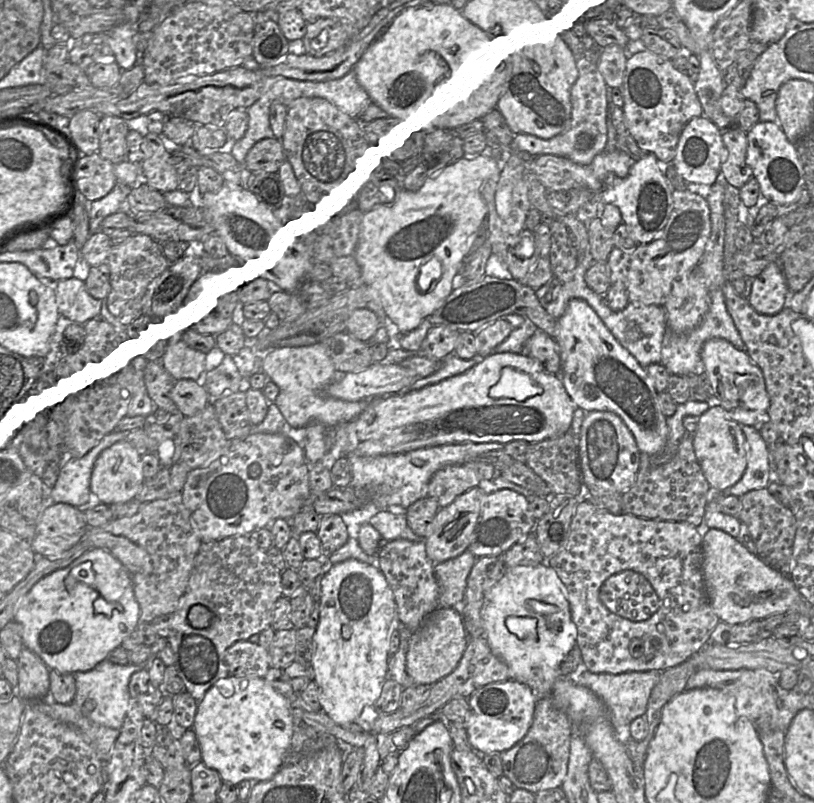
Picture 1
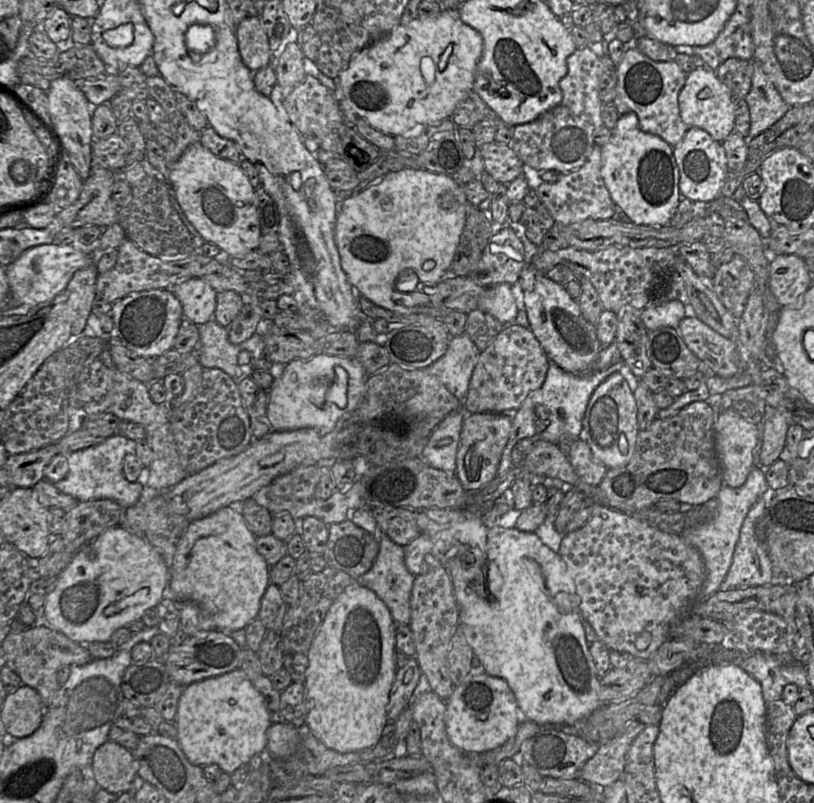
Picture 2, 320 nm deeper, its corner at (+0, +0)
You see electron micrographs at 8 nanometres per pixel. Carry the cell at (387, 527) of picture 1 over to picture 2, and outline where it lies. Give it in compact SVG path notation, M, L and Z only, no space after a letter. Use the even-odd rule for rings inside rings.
M380 533L379 553L371 569L356 580L377 594L389 608L396 623L409 625L411 619L410 599L415 576L405 565L404 549L405 546L397 544L386 534Z

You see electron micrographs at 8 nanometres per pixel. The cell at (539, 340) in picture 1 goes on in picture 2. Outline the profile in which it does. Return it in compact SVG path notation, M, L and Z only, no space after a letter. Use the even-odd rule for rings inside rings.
M506 325L481 352L474 368L464 408L468 413L513 413L527 396L539 389L549 369L549 358L530 328Z

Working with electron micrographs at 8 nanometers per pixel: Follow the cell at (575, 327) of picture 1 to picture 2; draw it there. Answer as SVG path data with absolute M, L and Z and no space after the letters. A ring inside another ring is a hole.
M530 264L524 266L518 281L523 291L523 306L528 315L530 329L549 360L573 374L583 374L591 370L599 358L602 346L597 337L596 326L583 317L578 300L569 295L564 284L554 282L546 273L538 271Z

